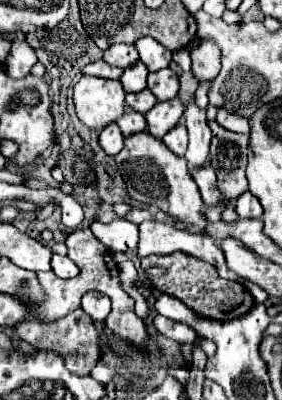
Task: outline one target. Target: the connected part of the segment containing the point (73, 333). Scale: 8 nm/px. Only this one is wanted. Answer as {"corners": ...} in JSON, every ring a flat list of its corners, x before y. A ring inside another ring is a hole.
{"corners":[[75,309,65,319,59,319,55,323,43,325,39,321,25,321,17,325,17,335,23,341,29,341,39,351,53,350,64,360,66,368,81,377,89,375,89,371,95,367,99,359,99,347,97,347,97,331,93,327,91,317,83,309]]}

